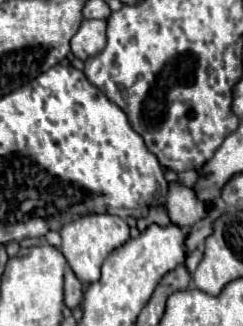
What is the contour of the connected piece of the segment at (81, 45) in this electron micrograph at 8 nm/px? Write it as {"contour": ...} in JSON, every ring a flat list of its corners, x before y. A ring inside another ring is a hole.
{"contour":[[84,19,78,33,70,41,72,53,82,61,100,53,104,45,106,45,106,21,102,19]]}

